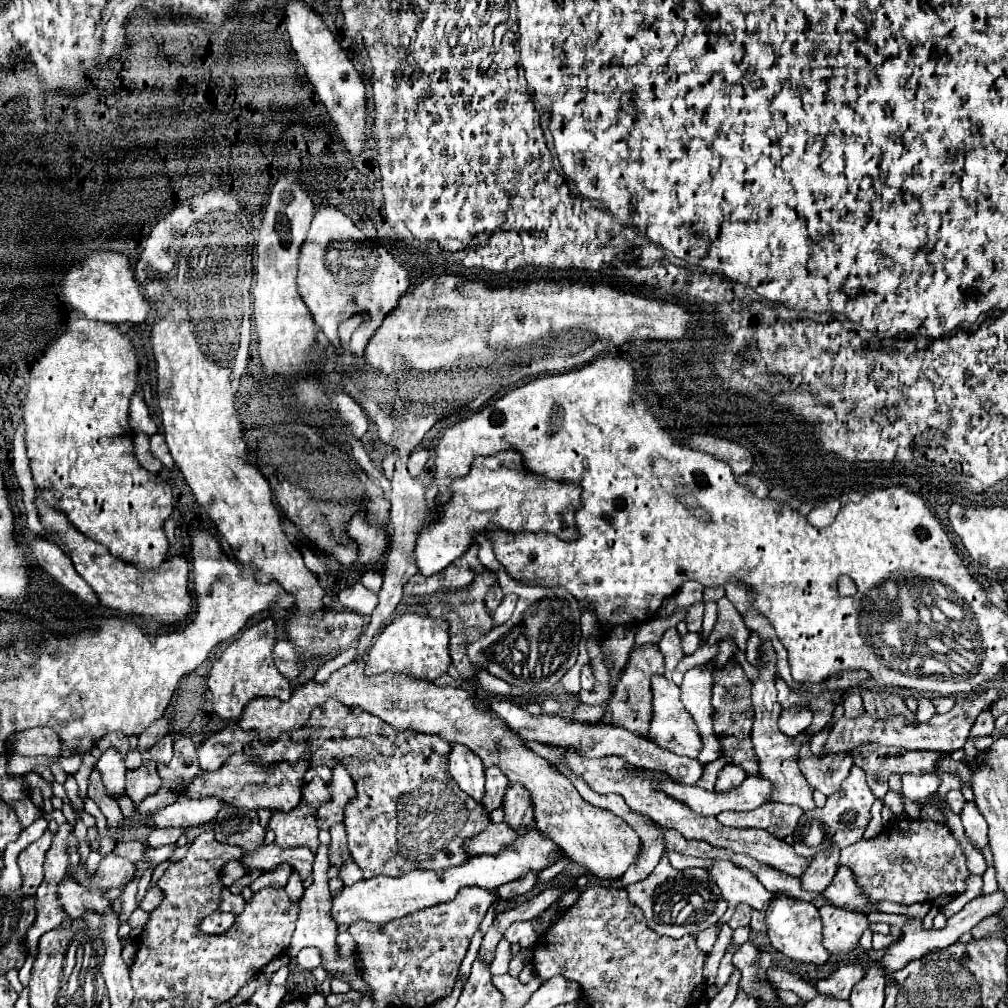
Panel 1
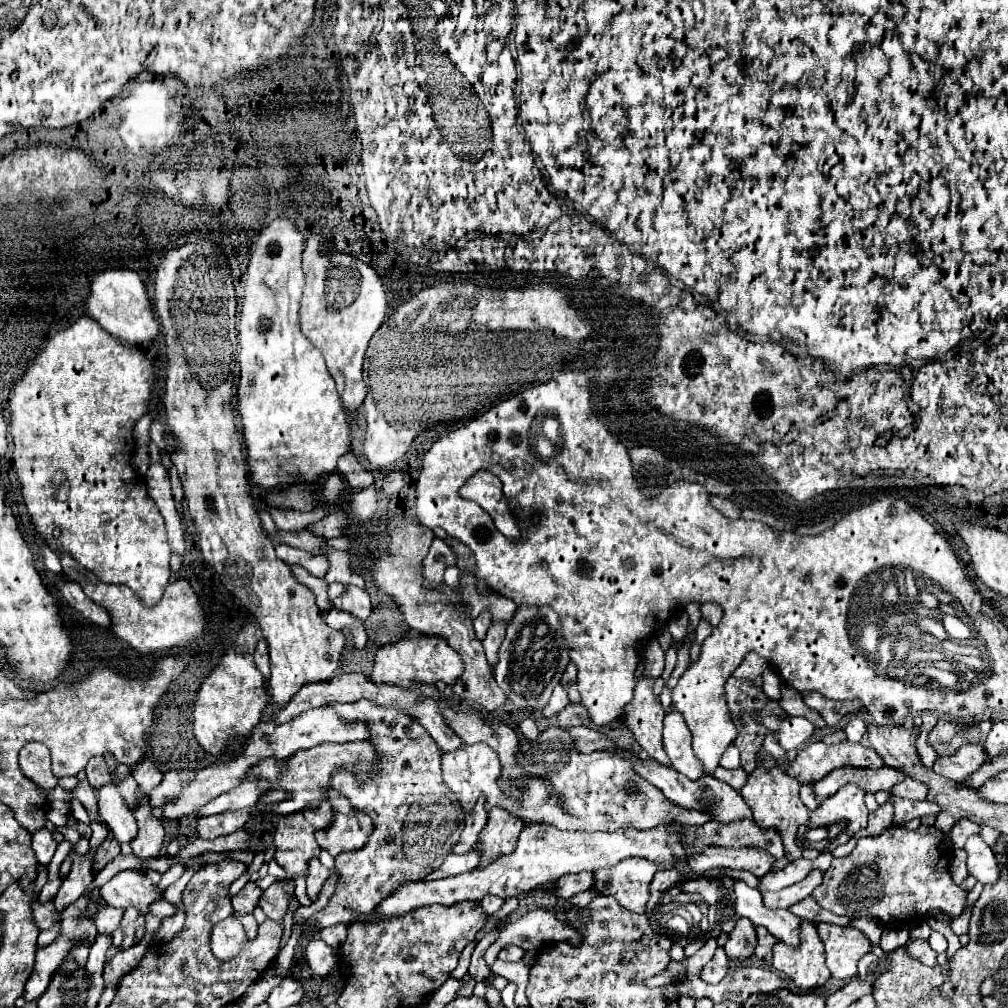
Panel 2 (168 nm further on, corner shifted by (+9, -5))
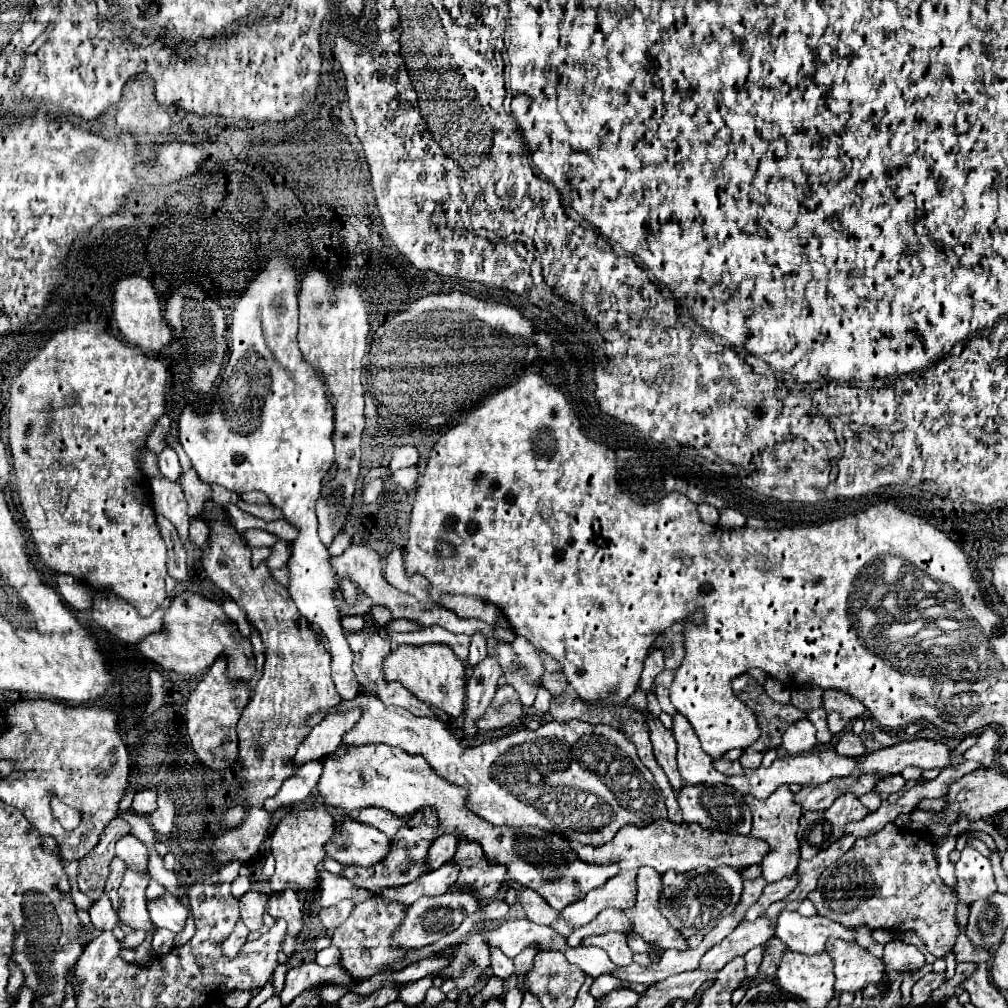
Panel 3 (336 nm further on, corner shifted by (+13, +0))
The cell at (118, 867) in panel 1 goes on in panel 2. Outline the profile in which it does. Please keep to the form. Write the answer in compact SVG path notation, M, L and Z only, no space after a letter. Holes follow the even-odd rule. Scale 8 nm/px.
M125 870L113 876L103 888L101 896L107 904L115 908L137 908L139 914L147 914L149 906L157 900L163 900L163 890L153 884L147 876L139 874L137 870Z

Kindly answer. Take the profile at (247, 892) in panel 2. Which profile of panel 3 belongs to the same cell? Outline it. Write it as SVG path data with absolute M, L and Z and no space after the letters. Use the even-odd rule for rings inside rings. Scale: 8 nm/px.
M247 891L239 899L241 919L251 931L259 929L259 925L261 925L261 915L265 913L265 901L267 901L267 895L265 893L257 893L257 891Z

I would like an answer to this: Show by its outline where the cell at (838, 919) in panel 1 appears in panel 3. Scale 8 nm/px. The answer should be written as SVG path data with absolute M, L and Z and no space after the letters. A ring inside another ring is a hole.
M829 939L825 949L835 963L835 991L859 991L869 983L881 983L883 961L863 949L859 943Z

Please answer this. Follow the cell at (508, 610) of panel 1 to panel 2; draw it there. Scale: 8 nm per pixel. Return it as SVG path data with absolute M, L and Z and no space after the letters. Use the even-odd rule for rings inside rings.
M499 622L491 624L491 628L489 628L489 632L487 632L487 638L483 640L483 648L485 648L487 662L489 662L491 670L493 670L493 666L497 664L497 654L499 654L499 646L501 646L503 638L505 638L505 626L499 624Z

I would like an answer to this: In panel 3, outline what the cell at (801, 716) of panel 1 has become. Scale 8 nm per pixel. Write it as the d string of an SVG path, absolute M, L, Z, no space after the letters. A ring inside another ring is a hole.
M799 719L793 725L787 727L787 731L783 733L783 751L789 755L799 755L799 753L807 753L815 747L817 739L815 739L815 727L809 719Z

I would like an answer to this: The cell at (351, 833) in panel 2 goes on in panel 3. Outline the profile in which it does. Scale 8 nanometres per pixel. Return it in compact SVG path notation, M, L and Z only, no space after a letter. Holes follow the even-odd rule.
M345 819L325 843L325 853L341 865L369 867L389 853L389 837L373 825Z

